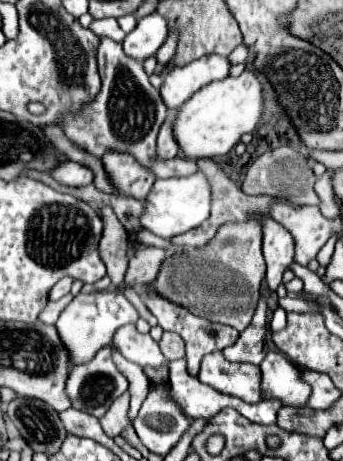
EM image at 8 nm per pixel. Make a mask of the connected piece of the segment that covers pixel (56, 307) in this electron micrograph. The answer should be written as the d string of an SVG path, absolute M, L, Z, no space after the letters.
M71 293L62 297L62 300L58 301L49 301L46 304L46 308L44 308L44 312L40 312L40 316L38 316L38 320L42 320L42 322L46 322L46 324L54 324L56 320L58 320L58 316L60 316L60 312L64 310L65 306L68 305L72 300Z

